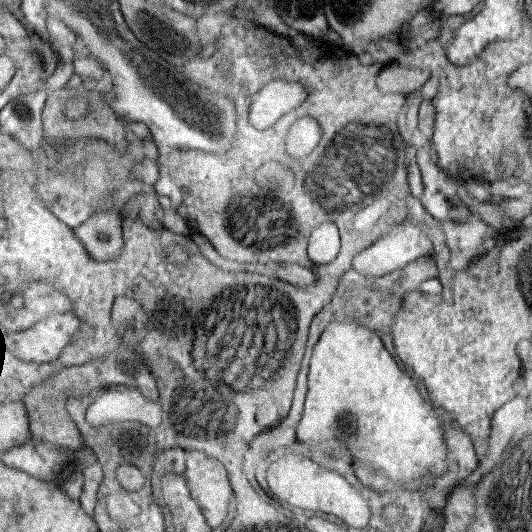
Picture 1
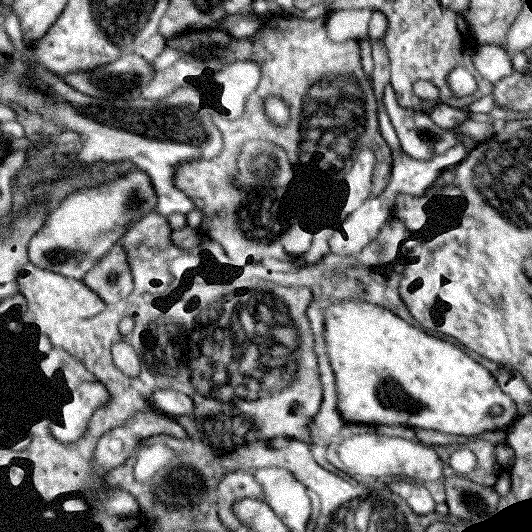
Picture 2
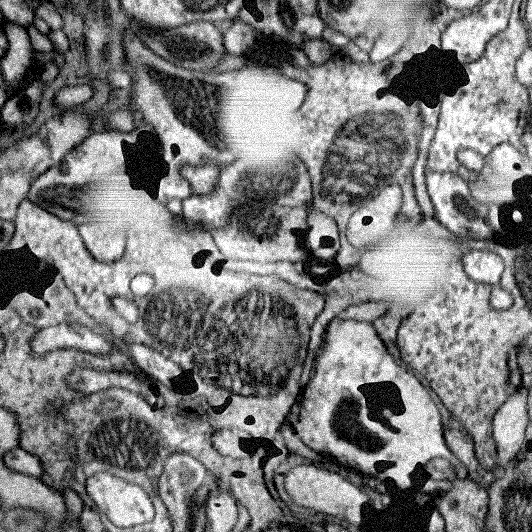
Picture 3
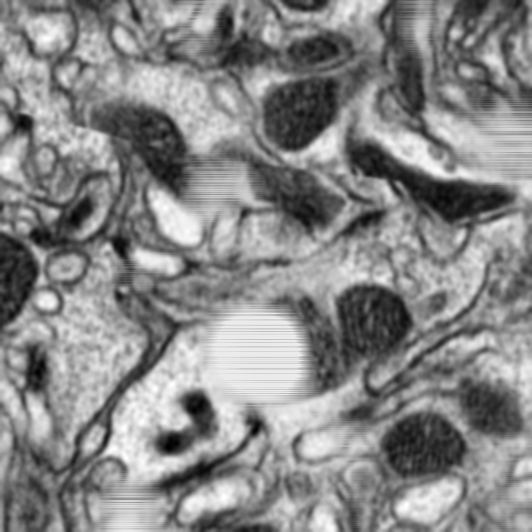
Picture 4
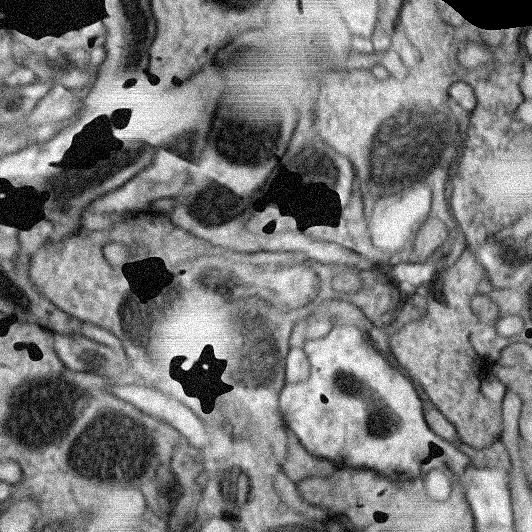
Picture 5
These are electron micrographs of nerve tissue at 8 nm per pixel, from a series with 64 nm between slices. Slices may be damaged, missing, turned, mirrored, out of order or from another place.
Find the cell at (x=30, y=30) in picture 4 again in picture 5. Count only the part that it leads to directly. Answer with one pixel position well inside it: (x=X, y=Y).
(x=471, y=56)

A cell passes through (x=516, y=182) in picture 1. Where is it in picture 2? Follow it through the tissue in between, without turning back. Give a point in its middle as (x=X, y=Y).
(x=486, y=104)

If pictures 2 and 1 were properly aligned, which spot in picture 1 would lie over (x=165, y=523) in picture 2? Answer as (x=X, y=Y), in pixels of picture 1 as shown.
(x=102, y=469)

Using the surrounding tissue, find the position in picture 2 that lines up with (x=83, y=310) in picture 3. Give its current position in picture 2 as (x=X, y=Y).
(x=91, y=371)

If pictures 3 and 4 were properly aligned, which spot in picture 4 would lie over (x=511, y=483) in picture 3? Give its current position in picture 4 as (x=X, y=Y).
(x=37, y=485)

